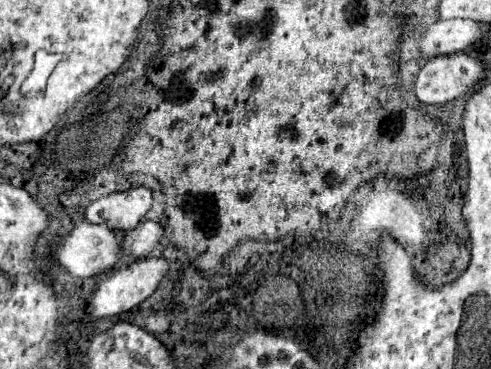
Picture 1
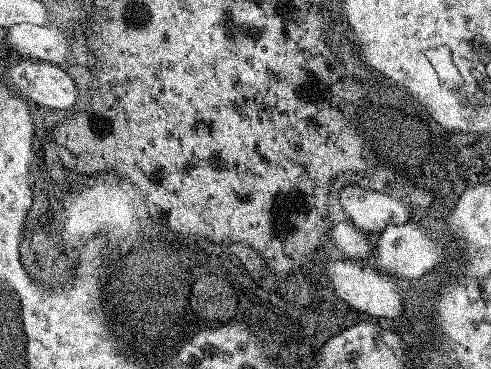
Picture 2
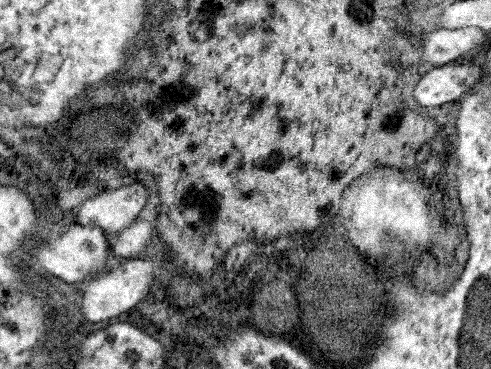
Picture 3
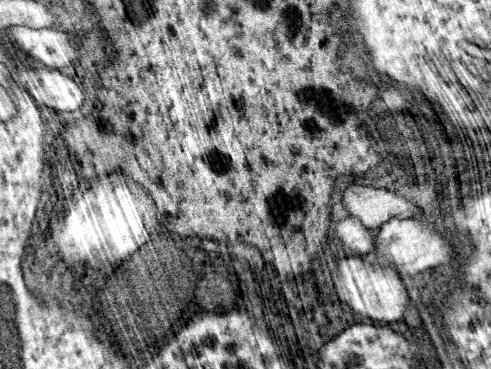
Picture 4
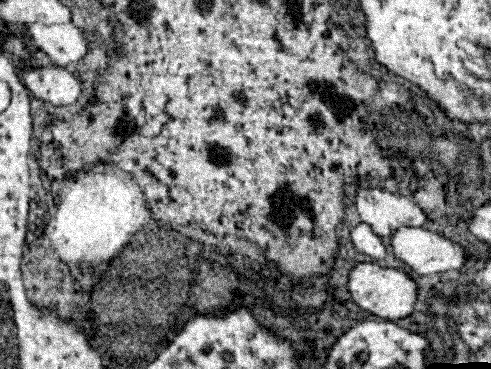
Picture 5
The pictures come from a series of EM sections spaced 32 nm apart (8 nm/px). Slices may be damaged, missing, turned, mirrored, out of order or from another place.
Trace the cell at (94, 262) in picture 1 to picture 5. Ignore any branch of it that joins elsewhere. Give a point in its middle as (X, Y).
(427, 253)

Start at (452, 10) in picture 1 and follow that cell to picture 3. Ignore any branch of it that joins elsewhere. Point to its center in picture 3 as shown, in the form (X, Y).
(488, 14)

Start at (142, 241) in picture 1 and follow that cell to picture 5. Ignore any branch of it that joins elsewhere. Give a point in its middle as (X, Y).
(366, 242)

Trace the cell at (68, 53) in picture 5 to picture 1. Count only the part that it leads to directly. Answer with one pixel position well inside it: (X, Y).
(445, 38)

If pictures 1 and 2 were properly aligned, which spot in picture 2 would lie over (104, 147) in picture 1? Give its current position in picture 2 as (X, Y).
(382, 142)

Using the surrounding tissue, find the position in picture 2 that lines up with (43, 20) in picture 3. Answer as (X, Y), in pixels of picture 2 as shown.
(442, 11)

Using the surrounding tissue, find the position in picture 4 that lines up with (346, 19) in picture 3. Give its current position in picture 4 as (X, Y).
(156, 21)

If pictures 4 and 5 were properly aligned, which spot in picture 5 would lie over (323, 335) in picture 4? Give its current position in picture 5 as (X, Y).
(329, 334)

